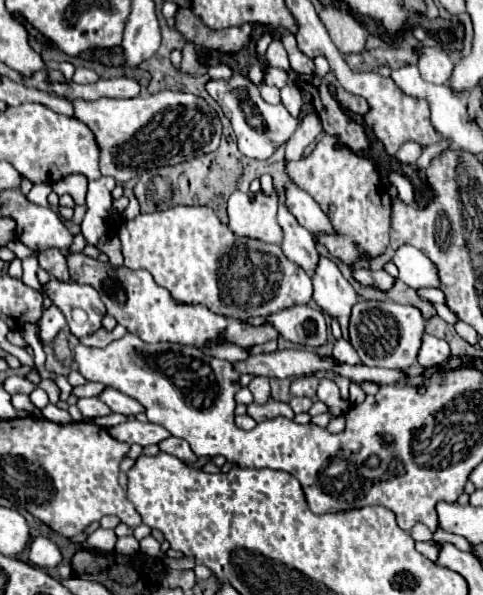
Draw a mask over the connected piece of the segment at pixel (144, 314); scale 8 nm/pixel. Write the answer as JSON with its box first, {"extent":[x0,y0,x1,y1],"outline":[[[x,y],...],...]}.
{"extent":[64,250,228,346],"outline":[[[64,250],[68,260],[70,276],[78,284],[90,284],[100,292],[100,298],[118,324],[122,324],[128,332],[140,336],[146,342],[172,342],[172,344],[186,344],[186,346],[204,346],[204,344],[218,344],[222,332],[228,326],[224,316],[212,314],[206,306],[182,306],[176,304],[170,292],[154,282],[150,272],[146,270],[130,270],[126,266],[114,268],[110,262],[100,264],[84,254],[70,254]]]}

